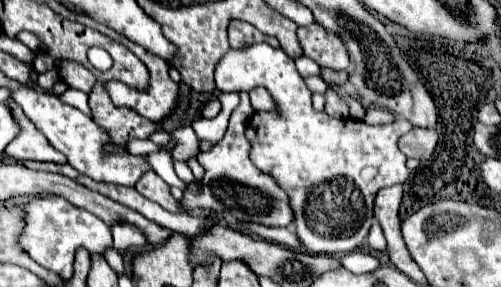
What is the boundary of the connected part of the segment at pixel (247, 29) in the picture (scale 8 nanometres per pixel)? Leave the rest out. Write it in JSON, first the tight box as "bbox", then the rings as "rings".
{"bbox":[228,19,278,49],"rings":[[[234,19],[230,21],[230,27],[228,27],[228,37],[230,37],[230,47],[236,49],[240,47],[242,43],[270,43],[272,47],[278,47],[278,41],[274,37],[268,37],[264,33],[260,33],[256,27],[252,27],[250,23],[246,21],[240,21],[240,19]]]}

